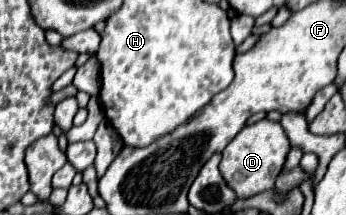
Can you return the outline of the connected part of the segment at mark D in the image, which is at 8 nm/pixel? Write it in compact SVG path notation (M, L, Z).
M259 120L251 126L245 126L233 140L231 144L223 150L221 156L221 176L225 178L227 186L235 190L237 198L251 198L255 194L261 194L265 190L271 190L275 184L275 178L279 176L285 158L291 150L289 138L279 122L271 120Z

